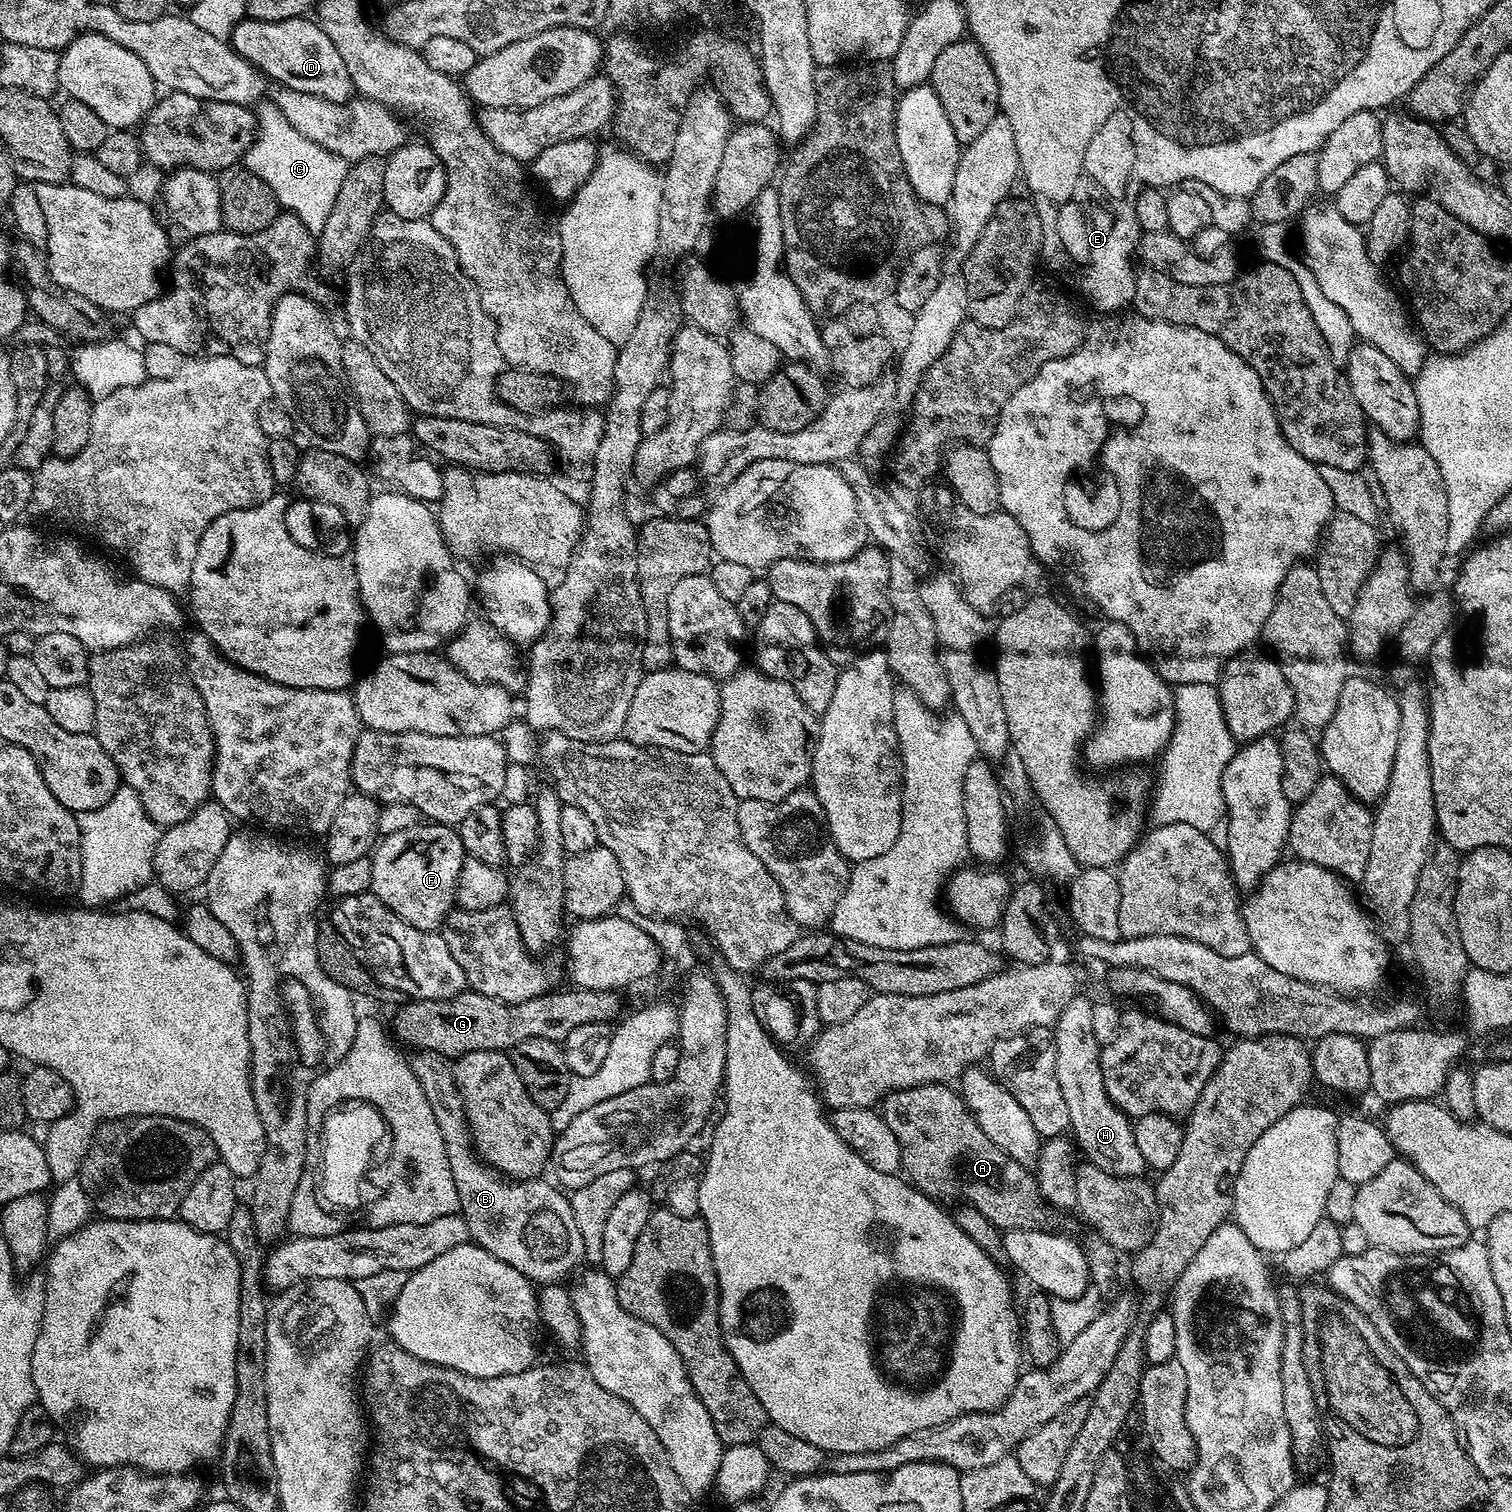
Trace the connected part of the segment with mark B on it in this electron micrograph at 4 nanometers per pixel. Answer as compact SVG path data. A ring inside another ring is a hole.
M416 1050L411 1055L412 1073L414 1078L418 1078L418 1086L422 1086L422 1094L426 1094L426 1102L430 1102L434 1122L438 1122L438 1130L442 1134L446 1162L450 1162L450 1174L454 1174L454 1186L458 1190L459 1215L463 1216L466 1222L469 1237L487 1252L494 1254L494 1258L514 1266L514 1270L518 1270L537 1285L554 1284L554 1278L562 1282L562 1274L566 1274L564 1260L552 1260L552 1256L546 1258L540 1252L532 1254L530 1250L526 1250L526 1246L522 1244L522 1228L526 1224L526 1216L542 1208L542 1202L544 1206L550 1206L552 1198L558 1210L570 1210L571 1199L554 1185L543 1184L543 1179L510 1180L501 1176L495 1168L488 1167L476 1154L476 1145L473 1144L472 1132L468 1129L466 1110L450 1060L434 1052ZM512 1220L514 1224L520 1224L512 1226ZM502 1222L510 1226L502 1226Z

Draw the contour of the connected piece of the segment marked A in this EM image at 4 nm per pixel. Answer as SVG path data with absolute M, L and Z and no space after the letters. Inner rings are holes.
M920 1084L917 1088L899 1088L884 1097L882 1115L886 1126L894 1130L898 1146L902 1146L900 1167L912 1187L933 1198L957 1196L957 1201L984 1214L1002 1232L1055 1227L1057 1213L1039 1196L1035 1175L998 1150L998 1146L982 1134L955 1087Z

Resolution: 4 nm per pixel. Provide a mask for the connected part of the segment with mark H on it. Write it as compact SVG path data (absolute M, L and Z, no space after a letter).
M1077 998L1069 1002L1066 1010L1058 1017L1054 1025L1056 1038L1056 1073L1058 1074L1058 1086L1062 1086L1062 1098L1066 1098L1066 1110L1070 1110L1070 1132L1078 1143L1081 1153L1086 1155L1087 1163L1096 1164L1102 1170L1106 1170L1115 1176L1143 1177L1146 1165L1138 1150L1138 1142L1134 1142L1132 1133L1133 1121L1121 1112L1117 1104L1106 1094L1106 1086L1102 1082L1102 1070L1100 1069L1100 1039L1094 1030L1094 1014L1096 1008L1088 1000Z

